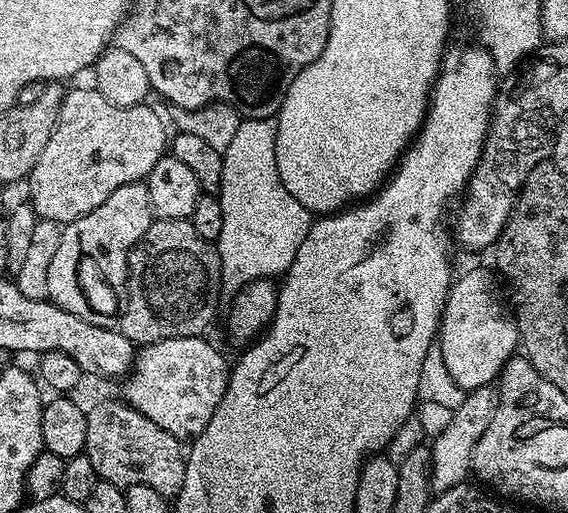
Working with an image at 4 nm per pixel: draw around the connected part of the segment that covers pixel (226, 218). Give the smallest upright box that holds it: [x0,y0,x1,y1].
[217,116,312,288]

